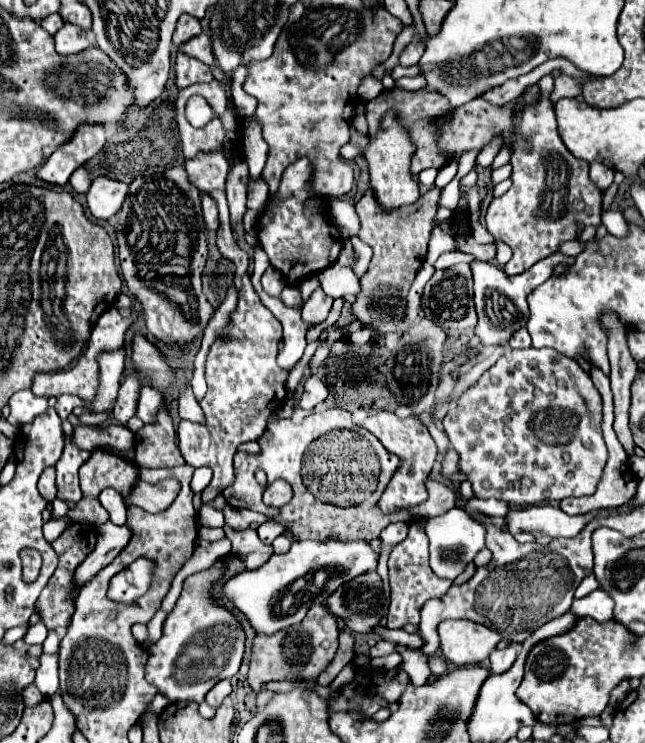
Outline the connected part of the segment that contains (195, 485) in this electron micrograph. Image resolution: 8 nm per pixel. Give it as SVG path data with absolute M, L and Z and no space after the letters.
M200 467L195 469L192 480L191 489L194 493L201 493L209 484L210 477L212 477L212 471L208 467Z

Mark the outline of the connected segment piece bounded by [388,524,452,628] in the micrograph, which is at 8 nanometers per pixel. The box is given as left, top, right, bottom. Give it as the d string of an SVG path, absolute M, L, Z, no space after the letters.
M418 524L410 526L406 540L392 546L388 568L390 568L390 586L392 586L392 604L388 612L390 628L402 628L404 624L418 624L424 602L444 596L452 584L450 580L438 578L428 566L428 538Z

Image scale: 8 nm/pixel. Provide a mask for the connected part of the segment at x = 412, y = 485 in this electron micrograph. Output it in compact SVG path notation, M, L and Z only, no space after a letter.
M376 412L374 416L366 418L364 422L364 428L368 432L372 432L380 442L382 446L390 452L390 454L396 454L400 458L400 470L402 474L406 476L392 476L388 486L384 488L380 500L378 500L378 508L384 512L384 514L392 514L392 512L398 512L398 510L408 510L416 504L422 504L426 498L428 498L428 490L426 490L426 478L436 462L436 456L438 456L438 450L436 450L436 444L430 436L430 432L426 430L426 426L416 420L414 416L410 418L398 418L394 412Z

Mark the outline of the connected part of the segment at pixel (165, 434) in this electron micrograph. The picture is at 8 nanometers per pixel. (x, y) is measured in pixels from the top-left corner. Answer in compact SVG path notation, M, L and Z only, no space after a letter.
M162 406L156 420L144 424L142 430L136 432L134 454L140 468L170 468L184 464L168 406Z

